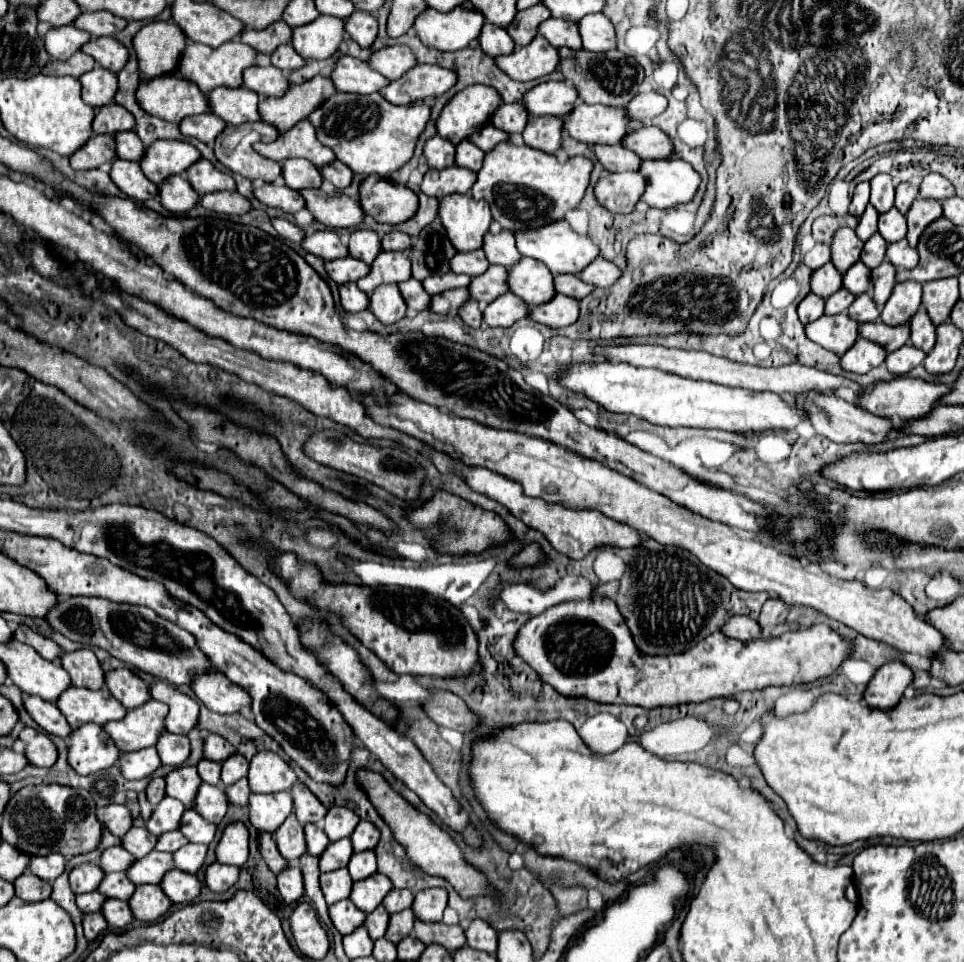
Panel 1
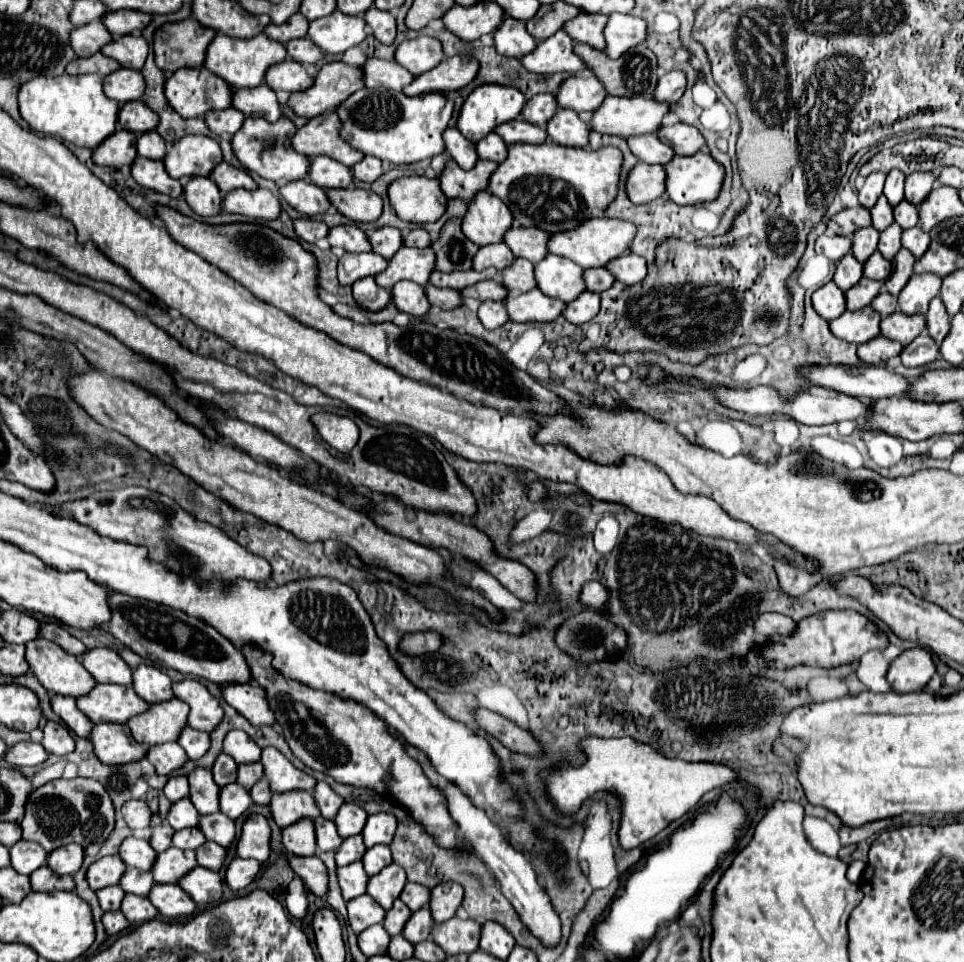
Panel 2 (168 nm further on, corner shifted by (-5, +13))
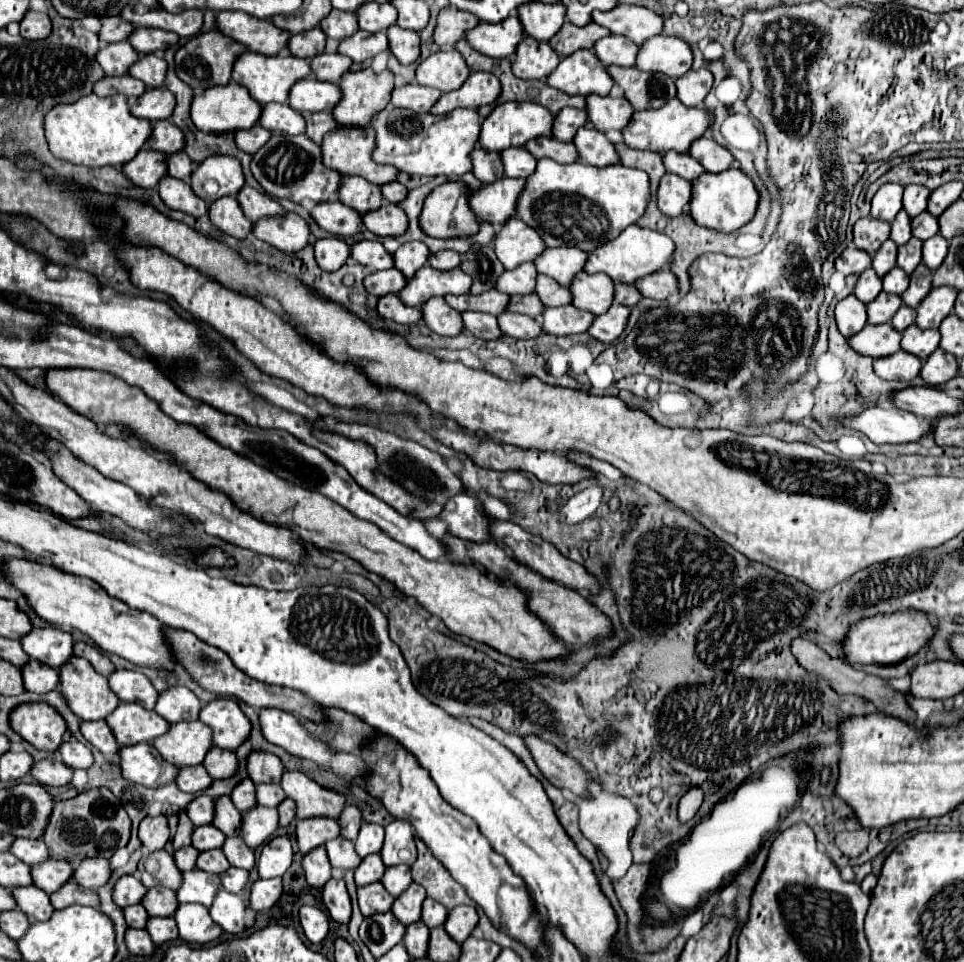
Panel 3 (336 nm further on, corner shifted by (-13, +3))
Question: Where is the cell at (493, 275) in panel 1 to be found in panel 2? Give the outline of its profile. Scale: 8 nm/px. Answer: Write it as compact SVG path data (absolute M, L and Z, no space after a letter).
M519 257L519 259L515 259L515 263L511 267L507 267L503 271L503 285L509 289L509 293L521 295L521 293L537 287L533 267L535 265L531 261L525 261Z

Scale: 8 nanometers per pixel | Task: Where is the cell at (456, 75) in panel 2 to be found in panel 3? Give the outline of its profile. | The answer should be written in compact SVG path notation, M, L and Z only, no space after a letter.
M475 71L469 73L465 83L449 93L443 93L437 103L431 107L431 113L445 115L453 111L455 107L471 107L477 109L485 103L493 103L501 91L499 79L493 73L487 71Z

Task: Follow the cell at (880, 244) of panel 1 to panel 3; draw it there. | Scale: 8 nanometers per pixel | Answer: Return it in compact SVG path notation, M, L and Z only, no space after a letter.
M911 237L905 245L899 247L897 251L897 265L909 275L913 271L913 267L917 267L917 263L921 263L921 239Z

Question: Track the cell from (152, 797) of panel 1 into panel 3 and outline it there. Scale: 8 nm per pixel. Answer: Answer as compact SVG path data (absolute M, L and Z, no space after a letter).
M197 795L189 805L187 805L187 815L193 821L195 827L211 823L213 821L213 799L207 795Z

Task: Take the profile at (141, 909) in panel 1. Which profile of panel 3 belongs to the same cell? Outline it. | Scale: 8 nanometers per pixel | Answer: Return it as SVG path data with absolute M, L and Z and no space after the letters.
M179 903L173 919L179 927L179 937L187 943L205 945L217 941L223 929L209 917L207 907L199 903Z

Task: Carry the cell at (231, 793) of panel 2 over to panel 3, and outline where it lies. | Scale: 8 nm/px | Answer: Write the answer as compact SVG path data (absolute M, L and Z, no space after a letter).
M255 805L243 813L241 837L249 847L257 847L257 845L263 845L269 839L273 839L277 827L279 827L277 811Z

